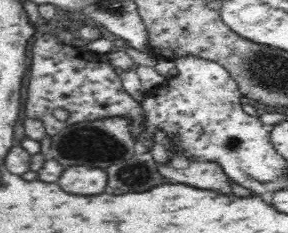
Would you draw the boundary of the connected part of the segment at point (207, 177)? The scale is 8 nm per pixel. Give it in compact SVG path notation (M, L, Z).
M189 162L188 168L163 168L159 163L159 170L171 178L175 184L188 184L205 190L213 190L225 196L233 196L233 188L227 182L227 176L221 172L215 162Z

